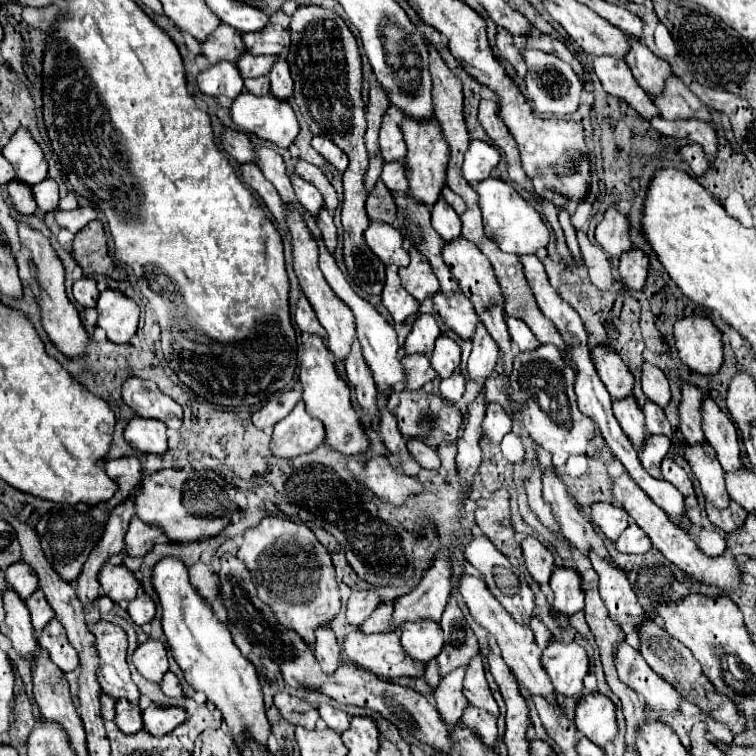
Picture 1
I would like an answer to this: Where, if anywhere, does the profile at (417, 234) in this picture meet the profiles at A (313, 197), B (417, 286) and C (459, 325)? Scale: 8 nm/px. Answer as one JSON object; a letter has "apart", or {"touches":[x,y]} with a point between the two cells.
{"A":"apart","B":{"touches":[429,263]},"C":{"touches":[447,296]}}

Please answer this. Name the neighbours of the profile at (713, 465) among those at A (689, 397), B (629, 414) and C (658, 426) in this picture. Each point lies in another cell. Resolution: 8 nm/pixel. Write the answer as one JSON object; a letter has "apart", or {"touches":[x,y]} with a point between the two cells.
{"A":{"touches":[696,445]},"B":"apart","C":"apart"}

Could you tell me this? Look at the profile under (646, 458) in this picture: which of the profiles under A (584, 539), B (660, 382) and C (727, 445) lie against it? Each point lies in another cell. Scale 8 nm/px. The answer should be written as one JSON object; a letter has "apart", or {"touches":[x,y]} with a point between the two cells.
{"A":"apart","B":"apart","C":"apart"}

